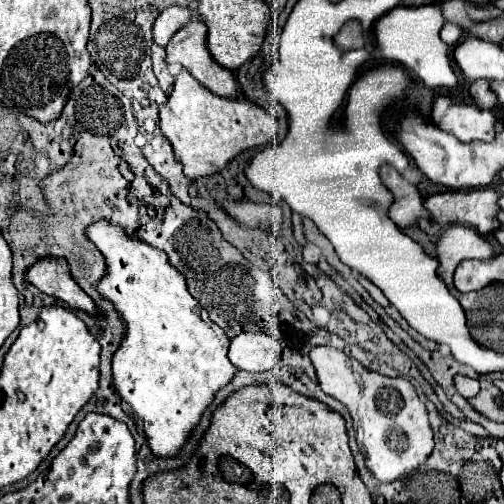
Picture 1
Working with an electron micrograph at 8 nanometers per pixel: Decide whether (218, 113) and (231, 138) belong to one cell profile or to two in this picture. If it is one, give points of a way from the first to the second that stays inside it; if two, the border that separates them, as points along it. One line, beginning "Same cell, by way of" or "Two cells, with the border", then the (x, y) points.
Same cell, by way of (217, 128)

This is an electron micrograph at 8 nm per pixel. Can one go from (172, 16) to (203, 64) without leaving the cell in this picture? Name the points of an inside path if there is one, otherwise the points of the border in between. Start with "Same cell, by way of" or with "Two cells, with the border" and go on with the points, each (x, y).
Two cells, with the border (165, 49), (171, 41), (173, 34), (179, 28), (190, 23), (192, 18)

